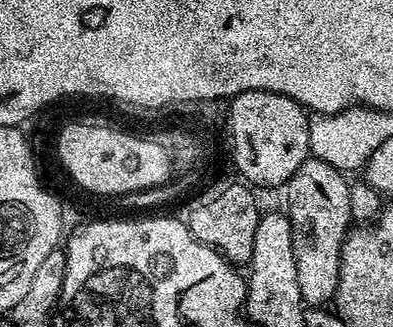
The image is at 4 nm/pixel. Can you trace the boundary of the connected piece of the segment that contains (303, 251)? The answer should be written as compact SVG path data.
M310 155L291 175L287 186L295 271L299 275L299 295L306 306L325 307L336 298L339 283L340 253L353 221L350 182L346 174L331 163Z

